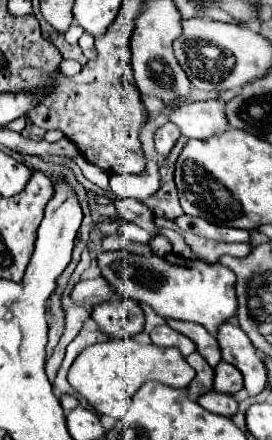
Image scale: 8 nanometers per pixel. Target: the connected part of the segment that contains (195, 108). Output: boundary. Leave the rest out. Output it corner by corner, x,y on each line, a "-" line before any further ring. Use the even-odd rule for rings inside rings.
196,101
180,103
180,107
170,115
170,121
176,123
188,139
210,139
228,129
224,101

